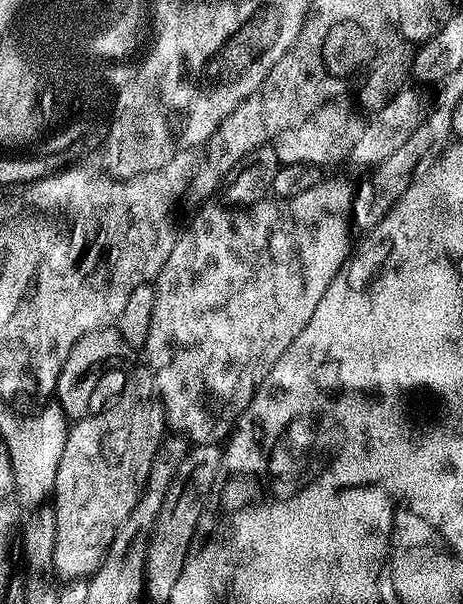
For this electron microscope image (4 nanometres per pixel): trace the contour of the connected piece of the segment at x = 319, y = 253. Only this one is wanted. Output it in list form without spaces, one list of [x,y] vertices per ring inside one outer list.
[[[327,178],[318,183],[308,193],[302,193],[290,200],[263,201],[246,209],[231,209],[229,206],[217,207],[214,201],[207,202],[199,209],[190,228],[179,234],[174,240],[174,248],[168,257],[166,264],[156,280],[156,309],[152,311],[152,329],[148,331],[148,341],[144,348],[145,362],[154,372],[154,380],[158,383],[158,395],[162,401],[162,407],[166,410],[166,421],[169,430],[185,435],[191,444],[204,443],[221,444],[233,432],[238,418],[248,409],[256,389],[268,377],[272,365],[280,361],[284,349],[300,337],[300,329],[308,325],[312,313],[316,313],[316,305],[320,305],[320,297],[332,285],[332,281],[338,276],[339,271],[346,265],[350,252],[350,231],[352,232],[352,191],[340,185],[336,180]]]

